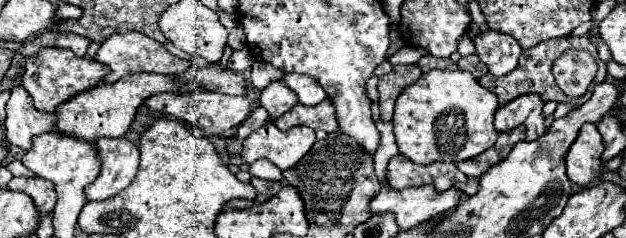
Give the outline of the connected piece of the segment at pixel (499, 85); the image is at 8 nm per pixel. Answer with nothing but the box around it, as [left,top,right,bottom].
[480,35,586,107]

